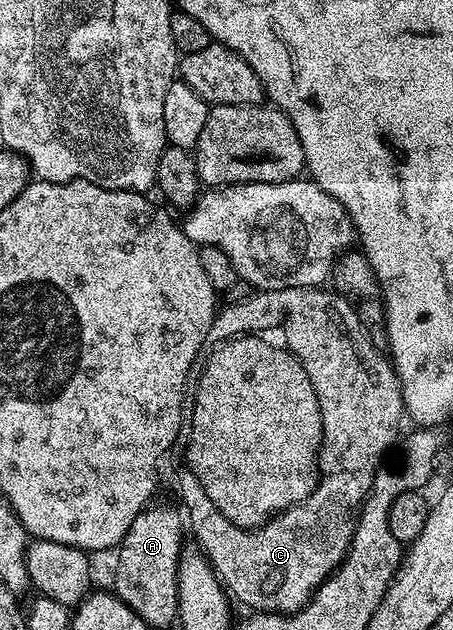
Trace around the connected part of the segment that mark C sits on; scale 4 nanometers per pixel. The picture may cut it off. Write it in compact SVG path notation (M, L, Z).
M293 287L279 291L258 291L250 298L223 306L215 314L214 323L208 329L207 344L217 345L228 339L236 339L247 333L270 333L273 327L286 323L285 346L295 355L312 381L312 389L320 405L322 418L322 448L318 450L320 478L314 491L303 503L297 503L280 515L275 515L260 527L247 529L238 527L204 493L204 485L185 465L165 472L164 483L174 487L176 494L186 506L184 519L188 531L198 538L197 546L210 560L210 566L218 574L222 586L235 600L239 599L254 613L293 613L302 610L326 579L338 570L350 551L350 543L358 529L362 506L370 496L380 461L387 458L386 450L398 439L398 426L404 423L402 390L398 376L394 374L391 360L381 350L373 347L372 341L360 325L355 304L330 289L316 287Z

